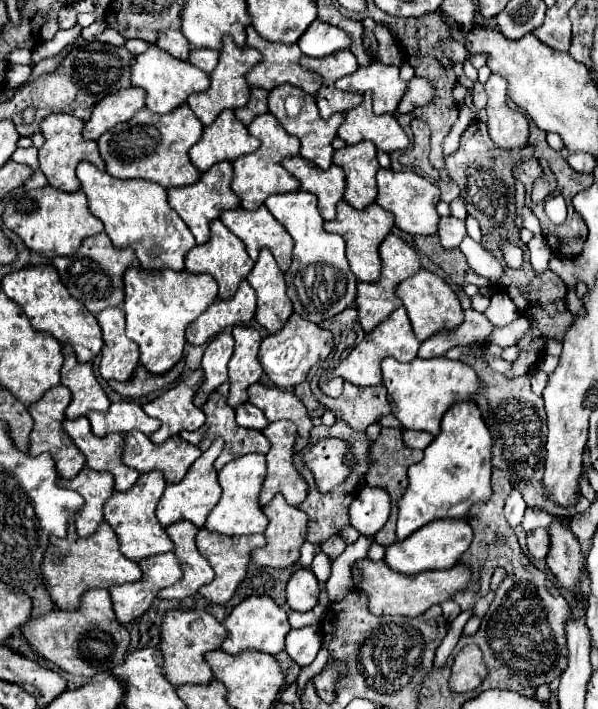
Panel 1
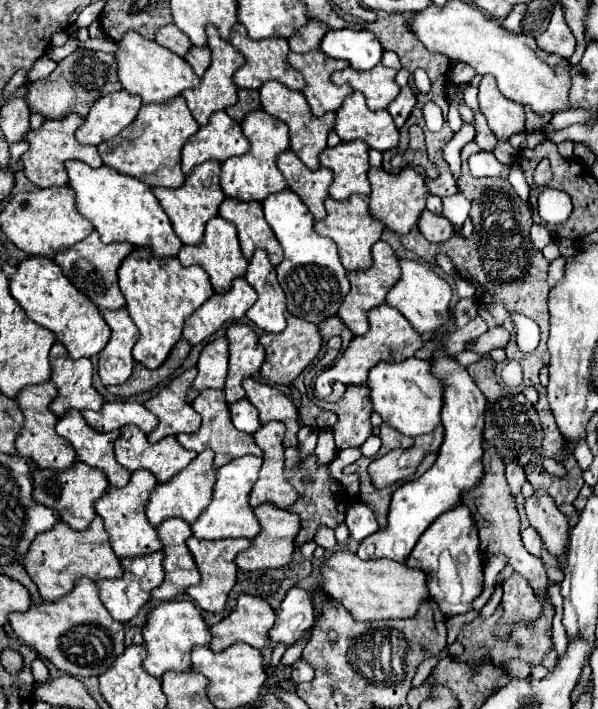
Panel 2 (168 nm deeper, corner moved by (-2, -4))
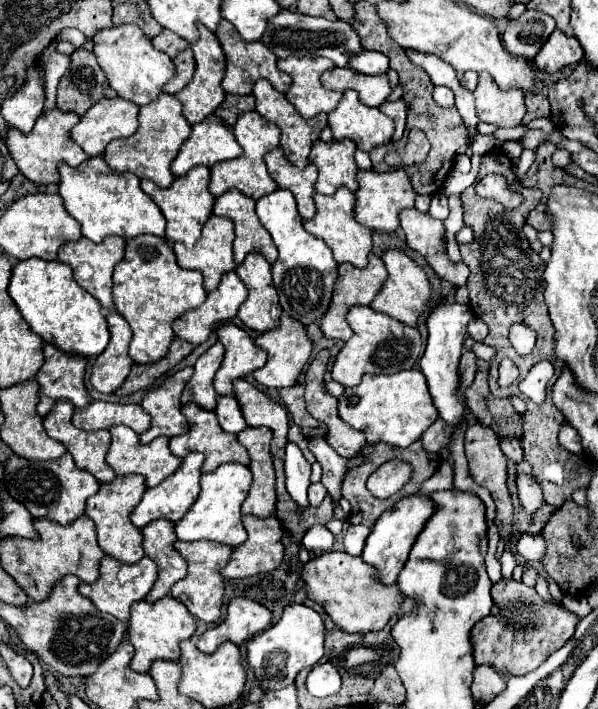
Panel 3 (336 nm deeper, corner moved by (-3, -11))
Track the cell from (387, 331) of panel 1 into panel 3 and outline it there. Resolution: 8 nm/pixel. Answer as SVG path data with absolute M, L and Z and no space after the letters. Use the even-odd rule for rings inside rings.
M354 306L348 312L348 324L354 336L338 352L332 366L332 378L342 386L358 386L364 374L394 374L410 370L424 354L422 336L416 328L410 328L386 314L372 310L370 306Z

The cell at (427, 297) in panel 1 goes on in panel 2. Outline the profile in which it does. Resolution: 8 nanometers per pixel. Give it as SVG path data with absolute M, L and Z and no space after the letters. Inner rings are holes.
M399 259L401 265L401 279L389 289L387 293L387 305L395 307L411 325L417 333L421 335L429 335L433 333L439 325L443 325L445 321L449 321L451 313L449 313L449 301L451 301L451 287L447 285L447 281L443 281L437 273L433 273L427 265L419 263L419 261L411 261L411 259Z

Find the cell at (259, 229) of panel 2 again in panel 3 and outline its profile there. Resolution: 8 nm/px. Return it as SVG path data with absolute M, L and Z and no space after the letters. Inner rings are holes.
M228 190L220 198L216 198L214 214L230 218L234 222L236 240L234 240L234 262L242 264L246 254L258 252L262 254L270 264L278 260L278 252L274 248L274 242L270 240L270 234L258 224L256 216L256 202L238 190Z

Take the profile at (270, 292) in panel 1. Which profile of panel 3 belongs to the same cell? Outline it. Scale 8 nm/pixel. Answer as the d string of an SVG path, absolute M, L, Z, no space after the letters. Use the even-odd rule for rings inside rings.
M252 252L246 256L244 264L238 266L238 276L248 288L248 300L238 310L238 318L246 328L256 332L274 330L278 318L272 316L272 308L278 308L278 292L272 284L272 272L266 258Z

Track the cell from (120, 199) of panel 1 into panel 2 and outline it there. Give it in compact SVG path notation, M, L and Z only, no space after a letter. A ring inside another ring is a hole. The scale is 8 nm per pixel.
M67 161L65 167L69 175L69 187L75 191L75 207L85 219L93 223L103 243L129 241L131 245L151 247L155 257L177 255L181 239L175 235L171 221L151 193L151 187L147 187L143 181L137 181L137 177L117 173L107 165L91 169L83 161Z

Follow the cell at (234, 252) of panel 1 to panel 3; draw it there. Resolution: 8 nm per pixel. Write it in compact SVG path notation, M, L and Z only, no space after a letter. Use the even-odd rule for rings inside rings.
M210 216L194 248L186 248L176 242L174 252L178 258L178 266L200 270L204 274L204 288L212 292L218 288L218 282L226 272L236 270L232 244L234 224L230 224L230 220L226 218Z

